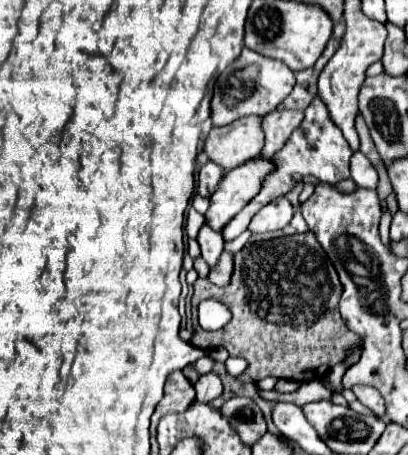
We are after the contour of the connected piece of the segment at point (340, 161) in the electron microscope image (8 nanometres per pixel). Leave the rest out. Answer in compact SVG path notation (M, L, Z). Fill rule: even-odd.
M316 97L312 101L312 105L306 109L306 117L302 121L302 125L292 133L292 139L288 139L288 143L276 153L276 171L272 175L268 175L268 179L264 181L260 193L252 199L252 203L248 203L238 215L234 215L224 227L222 227L222 235L224 241L232 241L236 239L240 233L244 233L248 229L250 219L272 199L286 195L288 191L292 191L292 187L296 185L296 177L316 177L318 181L326 181L326 183L338 183L350 177L350 157L352 157L352 149L346 143L346 139L342 137L342 131L332 123L328 109L324 107L324 103L320 101L320 97Z

